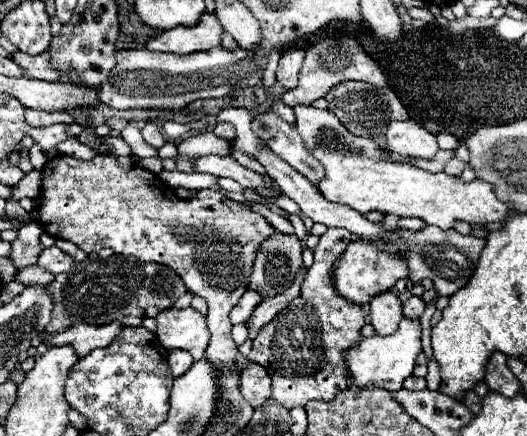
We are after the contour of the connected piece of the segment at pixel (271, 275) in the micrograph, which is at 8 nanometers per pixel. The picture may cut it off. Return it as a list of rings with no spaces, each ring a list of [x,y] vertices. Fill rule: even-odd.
[[[276,232],[260,244],[248,288],[258,290],[262,300],[266,300],[286,292],[302,268],[300,240],[296,236]]]

